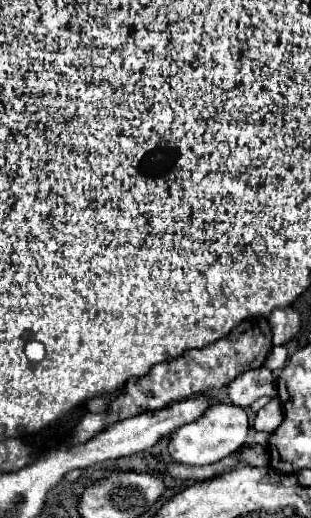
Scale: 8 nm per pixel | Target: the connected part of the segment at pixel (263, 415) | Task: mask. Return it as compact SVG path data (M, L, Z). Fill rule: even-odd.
M275 397L271 403L267 403L265 407L261 407L255 415L253 427L257 431L275 431L283 421L283 405L281 401Z

